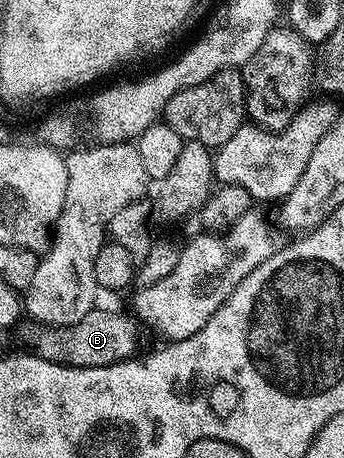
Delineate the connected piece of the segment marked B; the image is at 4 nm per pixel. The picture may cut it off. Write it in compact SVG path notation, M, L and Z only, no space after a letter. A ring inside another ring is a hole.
M95 308L88 312L88 316L84 316L84 320L76 320L76 324L71 326L43 326L40 322L26 320L17 327L17 330L19 329L18 334L26 345L23 347L29 353L35 354L37 358L43 358L61 366L80 368L111 366L117 362L124 362L127 358L133 358L139 353L140 326L129 313L126 314L121 314L118 310Z

